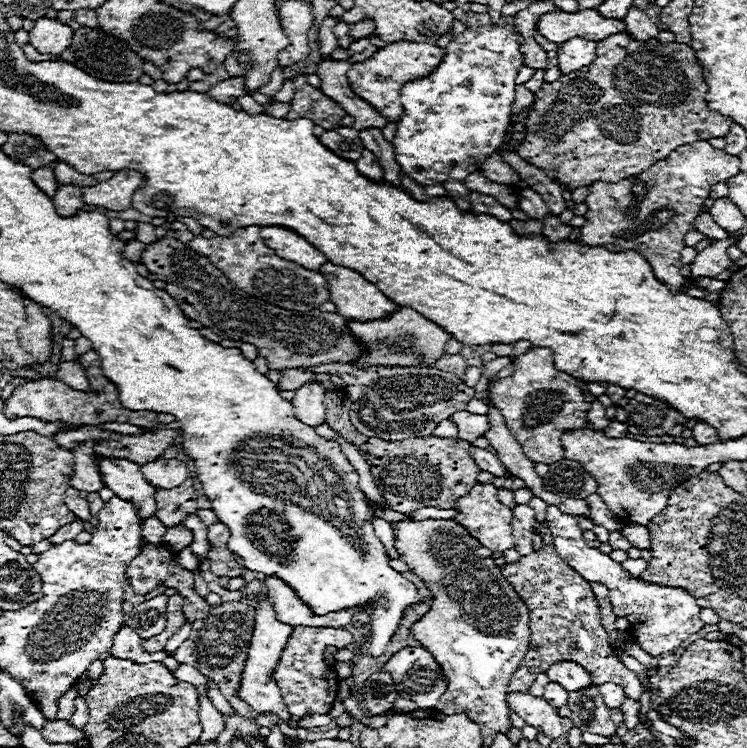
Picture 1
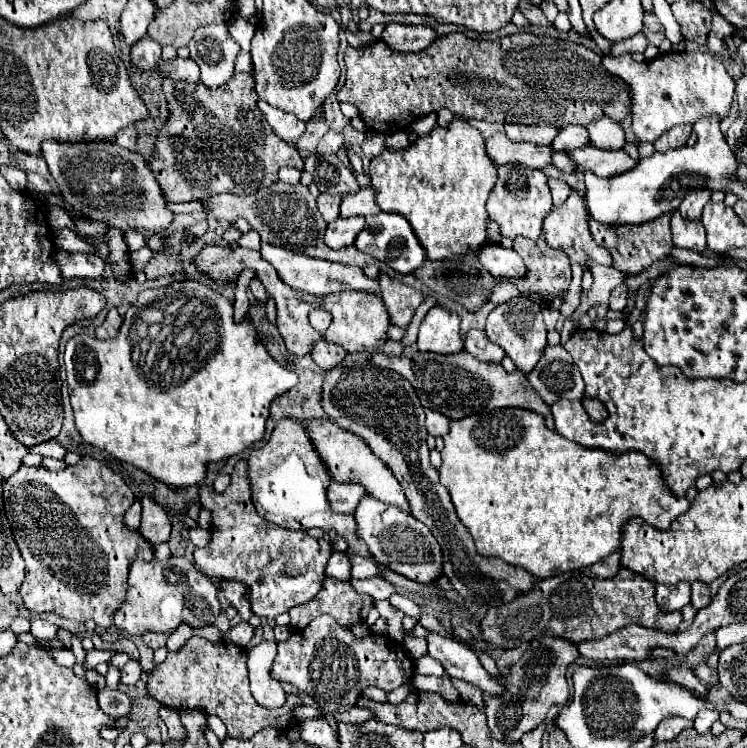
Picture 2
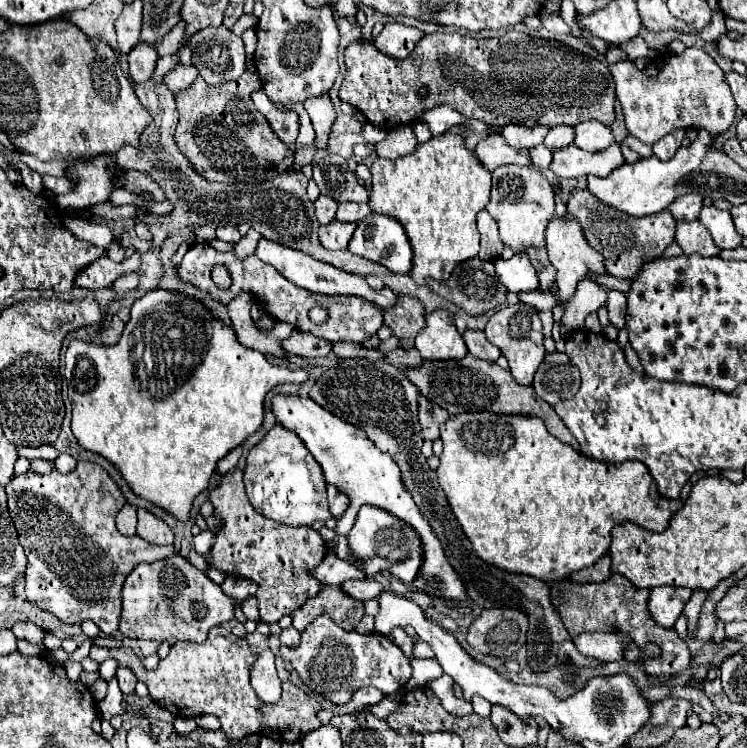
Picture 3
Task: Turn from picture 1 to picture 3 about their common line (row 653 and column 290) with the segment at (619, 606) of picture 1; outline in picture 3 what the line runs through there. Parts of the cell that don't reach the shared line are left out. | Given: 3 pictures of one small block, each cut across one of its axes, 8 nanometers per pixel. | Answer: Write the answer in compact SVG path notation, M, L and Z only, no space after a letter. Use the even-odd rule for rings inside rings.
M318 616L302 632L300 646L280 646L280 658L298 672L300 680L312 690L334 704L346 704L352 694L364 686L374 686L386 696L402 690L412 676L410 660L404 652L388 638L380 634L358 634L356 630L346 632L330 616Z

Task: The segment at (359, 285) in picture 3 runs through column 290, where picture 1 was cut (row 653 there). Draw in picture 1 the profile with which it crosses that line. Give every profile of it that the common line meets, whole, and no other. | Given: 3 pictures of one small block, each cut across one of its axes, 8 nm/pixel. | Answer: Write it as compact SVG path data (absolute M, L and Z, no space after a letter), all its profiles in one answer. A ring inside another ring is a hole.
M264 598L258 608L256 608L256 624L254 624L254 634L252 634L252 642L250 642L250 650L248 650L248 658L246 658L246 666L242 672L242 686L240 686L240 698L246 700L248 704L252 704L252 708L256 712L272 712L276 716L280 716L284 722L290 722L290 714L284 706L284 700L280 696L280 688L276 686L276 680L272 678L272 670L276 668L276 662L280 660L280 654L292 634L292 626L284 624L280 620L276 620L276 612L272 608L272 602L268 598Z

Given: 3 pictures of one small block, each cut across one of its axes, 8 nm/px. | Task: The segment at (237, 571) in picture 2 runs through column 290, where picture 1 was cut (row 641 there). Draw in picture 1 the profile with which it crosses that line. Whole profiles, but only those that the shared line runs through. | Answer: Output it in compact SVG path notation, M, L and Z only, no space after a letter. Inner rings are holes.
M542 522L538 528L538 534L542 534L544 546L528 556L522 556L514 564L502 566L504 578L514 586L514 590L520 594L524 604L530 608L530 648L526 652L526 658L522 666L512 674L508 692L530 692L532 682L536 680L536 674L546 672L556 662L578 662L588 670L592 684L600 682L616 682L618 686L624 686L624 692L632 700L640 700L642 696L642 684L636 676L636 672L628 670L618 656L612 652L608 644L608 632L600 624L598 604L596 596L590 588L590 582L576 574L554 550L554 542L548 530L548 524Z

